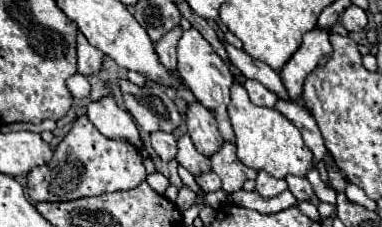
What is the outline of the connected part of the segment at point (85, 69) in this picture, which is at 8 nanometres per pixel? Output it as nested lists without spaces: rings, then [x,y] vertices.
[[[77,33],[77,59],[79,59],[79,73],[81,75],[91,75],[101,69],[103,53],[89,45],[83,33]]]

